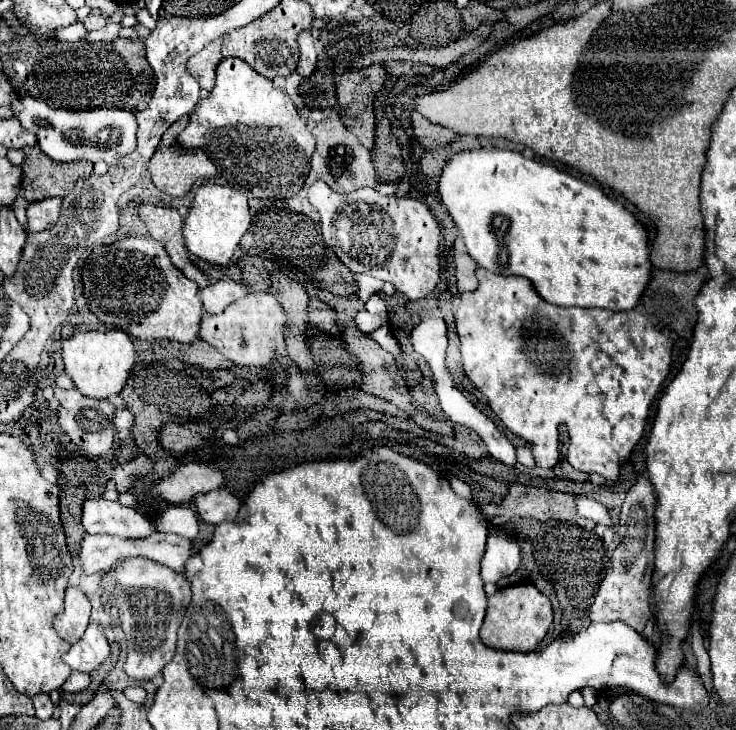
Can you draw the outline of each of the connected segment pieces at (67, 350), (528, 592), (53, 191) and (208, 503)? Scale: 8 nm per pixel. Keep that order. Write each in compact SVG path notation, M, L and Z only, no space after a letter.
M123 329L77 333L63 341L61 355L65 361L65 373L75 381L75 387L83 395L89 395L95 399L109 399L111 395L121 393L121 389L127 385L131 369L137 361L137 353L131 343L131 335Z
M519 583L515 587L503 587L489 597L487 615L481 627L481 641L495 649L531 651L545 637L553 623L553 609L547 595L543 595L533 583Z
M37 145L25 147L23 165L23 197L33 203L49 197L65 197L73 191L79 179L87 179L93 173L91 161L59 163L49 159Z
M229 489L211 491L207 495L197 495L195 505L199 511L199 517L209 525L219 525L223 521L235 521L243 499L233 495Z

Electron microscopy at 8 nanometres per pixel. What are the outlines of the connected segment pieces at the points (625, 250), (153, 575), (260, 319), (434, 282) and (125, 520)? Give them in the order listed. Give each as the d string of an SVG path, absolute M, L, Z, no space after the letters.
M509 149L461 151L445 165L439 179L439 195L479 267L499 275L527 277L547 303L629 311L639 303L651 281L647 229L597 185L575 179L553 165L527 159Z
M129 559L105 573L101 585L105 591L115 593L119 607L121 627L127 637L125 673L133 679L153 679L175 655L177 629L191 603L191 583L161 563Z
M249 293L243 299L231 303L221 315L205 313L199 337L217 347L235 365L247 367L271 367L275 363L293 363L285 349L287 313L271 293Z
M315 181L307 197L321 215L325 243L353 273L389 281L411 301L427 297L439 285L441 229L425 203L411 197L383 197L367 187L351 195L339 195L323 181Z
M89 499L83 505L83 529L87 533L111 533L123 537L147 537L155 531L153 521L149 521L137 509L125 507L119 501Z

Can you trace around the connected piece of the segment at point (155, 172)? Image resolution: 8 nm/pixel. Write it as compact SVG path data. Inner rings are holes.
M183 115L179 119L179 123L173 123L169 127L169 131L163 135L163 139L161 139L151 163L149 163L149 175L151 175L153 183L155 183L155 187L165 191L171 197L185 197L191 191L191 187L195 185L197 179L205 179L205 177L209 179L209 177L213 177L217 173L215 165L207 157L207 153L203 153L201 149L183 149L183 147L177 145L177 135L187 125L187 121L189 121L189 115Z

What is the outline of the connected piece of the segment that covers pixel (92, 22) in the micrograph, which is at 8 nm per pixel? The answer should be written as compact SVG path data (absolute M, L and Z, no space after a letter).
M90 14L83 21L87 31L97 30L106 25L107 19L102 14Z

